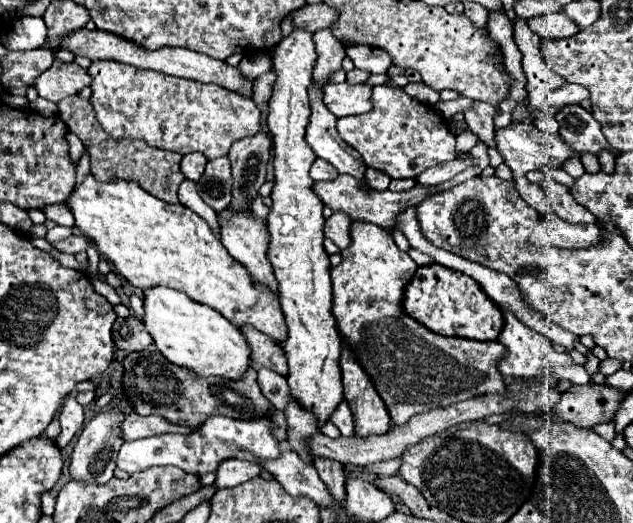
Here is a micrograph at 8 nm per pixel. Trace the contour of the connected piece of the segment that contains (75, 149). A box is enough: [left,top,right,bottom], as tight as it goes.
[66,132,84,162]

